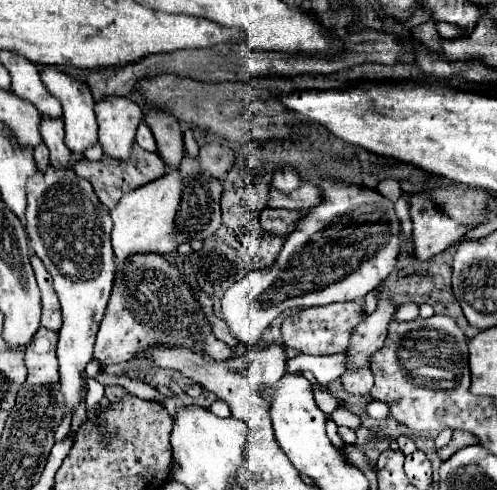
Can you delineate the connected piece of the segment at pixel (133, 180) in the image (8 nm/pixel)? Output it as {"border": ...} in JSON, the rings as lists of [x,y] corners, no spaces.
{"border":[[[134,143],[134,151],[130,151],[130,161],[114,161],[112,157],[102,157],[100,161],[88,161],[88,159],[80,159],[76,165],[74,165],[74,171],[78,177],[82,179],[88,179],[98,195],[98,199],[108,207],[108,209],[114,209],[120,201],[120,197],[128,191],[134,191],[158,177],[162,177],[166,173],[166,165],[162,161],[160,155],[156,153],[150,153],[150,151],[144,151],[138,143]]]}

